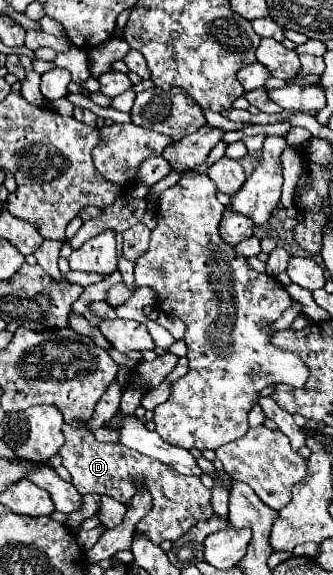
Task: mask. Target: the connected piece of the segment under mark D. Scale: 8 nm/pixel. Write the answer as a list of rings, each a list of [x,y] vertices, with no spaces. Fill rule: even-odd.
[[[82,420],[64,424],[62,432],[66,436],[66,442],[58,454],[62,456],[62,466],[72,474],[72,484],[82,496],[112,496],[124,506],[130,506],[132,498],[140,492],[136,482],[144,482],[142,488],[146,488],[152,496],[152,510],[136,524],[134,534],[146,534],[152,544],[160,546],[164,540],[176,542],[176,538],[184,536],[200,520],[208,520],[214,516],[210,502],[212,492],[200,482],[198,476],[184,476],[172,466],[134,452],[124,444],[100,444],[94,438],[94,432],[88,430],[88,422]]]

